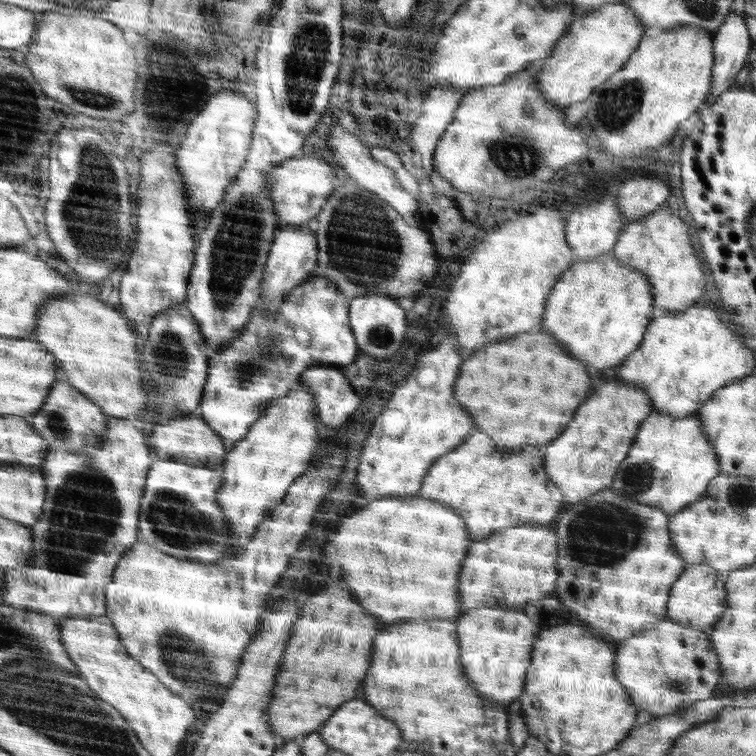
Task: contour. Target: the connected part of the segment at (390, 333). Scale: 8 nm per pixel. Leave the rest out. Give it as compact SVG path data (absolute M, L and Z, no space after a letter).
M384 295L357 296L353 298L350 307L350 326L353 328L354 336L357 336L362 352L379 361L398 352L400 346L404 343L406 330L408 332L404 310L394 300L390 300Z

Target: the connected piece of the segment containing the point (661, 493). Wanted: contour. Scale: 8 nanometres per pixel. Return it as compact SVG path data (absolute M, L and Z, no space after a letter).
M652 412L642 422L610 487L640 504L663 510L671 517L700 500L709 483L719 474L717 452L701 428L696 412L686 418Z

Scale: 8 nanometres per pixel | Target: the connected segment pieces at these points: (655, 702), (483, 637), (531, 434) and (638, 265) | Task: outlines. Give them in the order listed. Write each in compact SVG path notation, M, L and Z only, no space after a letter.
M664 619L650 626L629 639L623 640L617 650L618 682L629 692L638 710L650 712L654 718L676 714L682 706L693 704L696 701L708 700L720 680L720 657L709 639L710 634L690 627L682 627L673 620Z
M502 608L468 609L455 621L460 637L461 667L484 700L506 705L524 691L528 666L532 663L533 644L546 626L530 620L524 610Z
M536 329L533 332L521 333L506 340L488 344L467 358L461 366L460 375L453 386L454 398L461 406L474 416L474 426L484 430L495 442L500 452L516 452L526 444L546 446L556 439L566 424L572 422L576 408L583 403L590 378L588 364L576 362L570 358L565 346L556 340L549 332Z
M663 206L640 221L626 224L612 255L624 266L643 272L649 277L649 283L653 285L653 319L667 314L678 314L690 308L694 300L704 294L706 276L692 248L688 226L670 208Z

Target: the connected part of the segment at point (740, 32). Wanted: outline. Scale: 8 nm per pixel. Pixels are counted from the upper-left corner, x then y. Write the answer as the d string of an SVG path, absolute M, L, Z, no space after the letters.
M745 11L738 15L730 13L723 26L713 34L714 64L713 87L702 108L714 105L720 95L730 91L736 77L748 60L753 42L744 23Z

